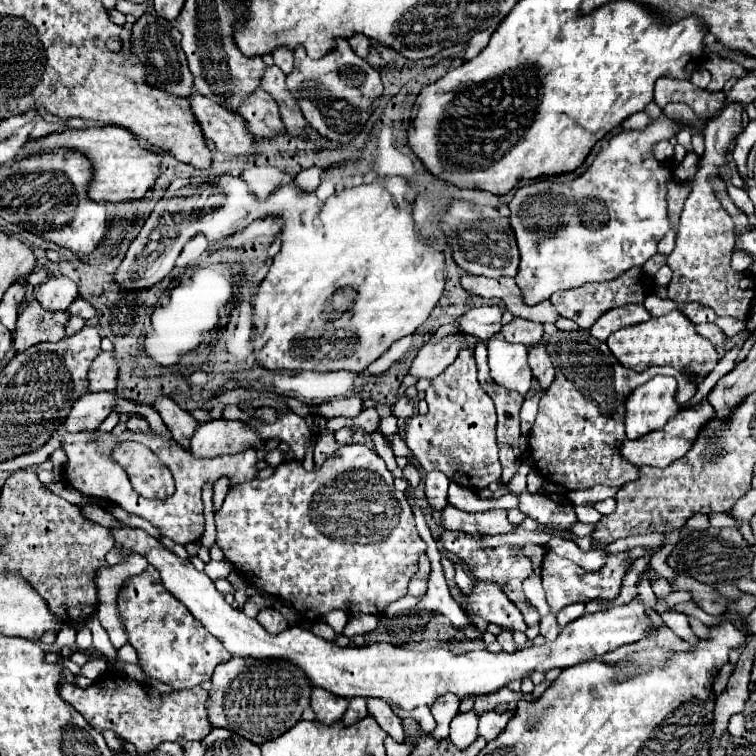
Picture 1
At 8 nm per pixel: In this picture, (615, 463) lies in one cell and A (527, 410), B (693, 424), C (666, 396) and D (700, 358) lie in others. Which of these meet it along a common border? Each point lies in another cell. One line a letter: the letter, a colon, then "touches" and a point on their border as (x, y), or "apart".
A: touches (537, 412)
B: touches (623, 457)
C: touches (641, 385)
D: touches (634, 369)

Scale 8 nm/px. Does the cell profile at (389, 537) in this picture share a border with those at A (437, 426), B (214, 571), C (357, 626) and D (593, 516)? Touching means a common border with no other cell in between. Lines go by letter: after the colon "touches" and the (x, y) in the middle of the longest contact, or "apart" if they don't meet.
A: apart
B: touches (229, 562)
C: touches (365, 613)
D: apart

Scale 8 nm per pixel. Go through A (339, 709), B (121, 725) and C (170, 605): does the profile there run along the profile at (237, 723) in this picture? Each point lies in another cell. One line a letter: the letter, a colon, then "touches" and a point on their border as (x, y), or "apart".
A: touches (309, 696)
B: touches (206, 711)
C: touches (217, 665)

